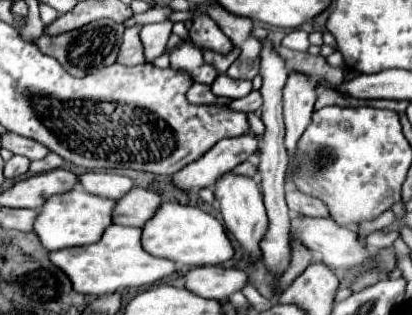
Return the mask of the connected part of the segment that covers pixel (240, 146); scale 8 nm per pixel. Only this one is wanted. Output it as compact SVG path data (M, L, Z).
M252 133L218 141L206 155L178 171L174 175L174 185L182 191L212 187L220 175L232 171L236 165L252 157L258 149L258 141L260 137Z

